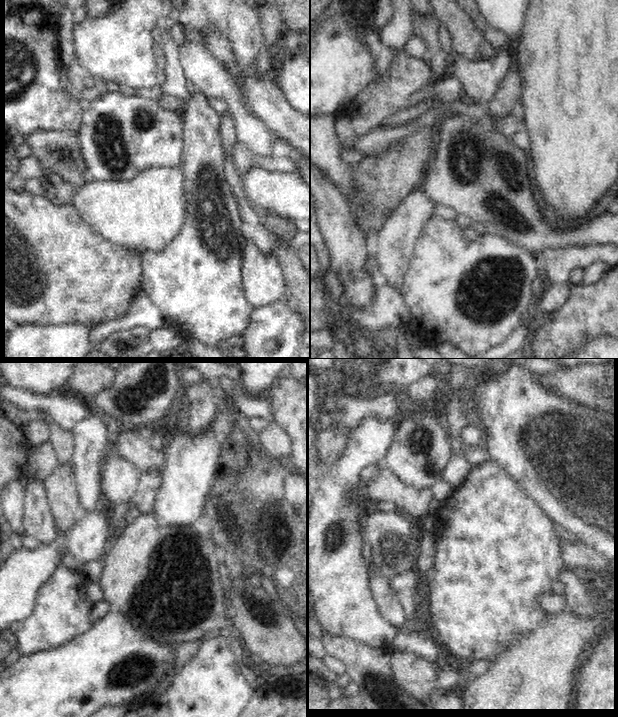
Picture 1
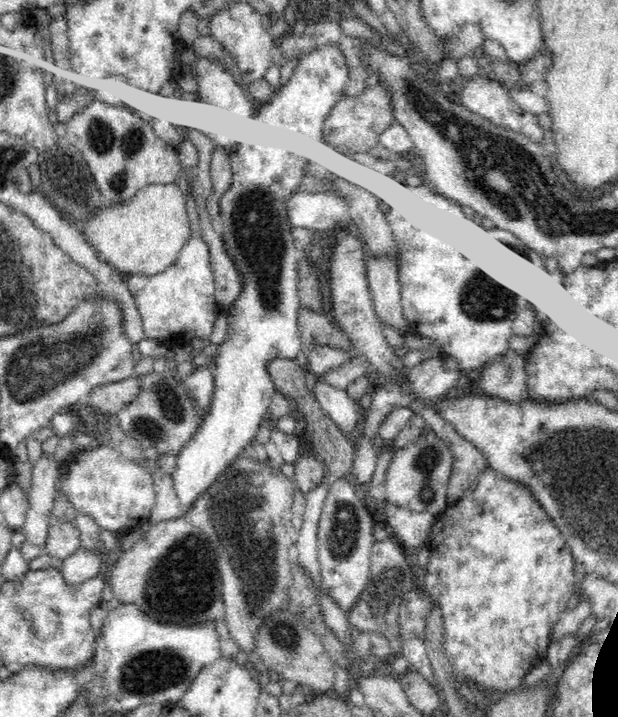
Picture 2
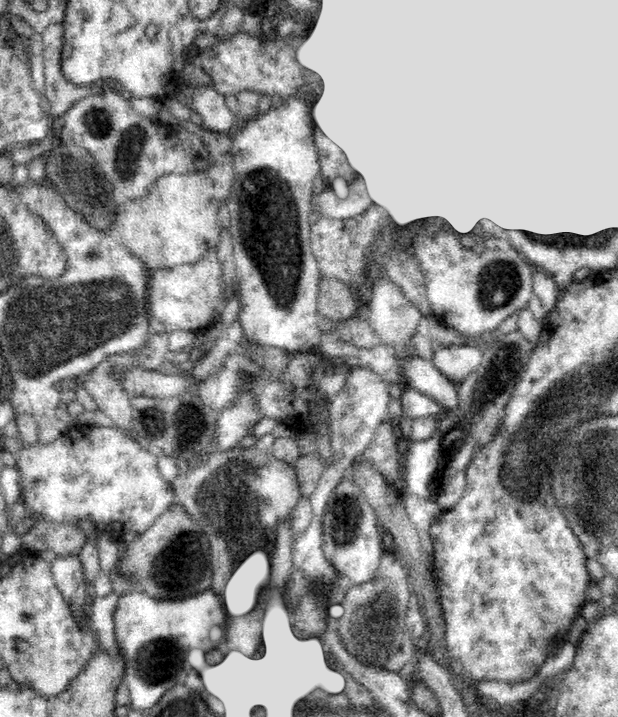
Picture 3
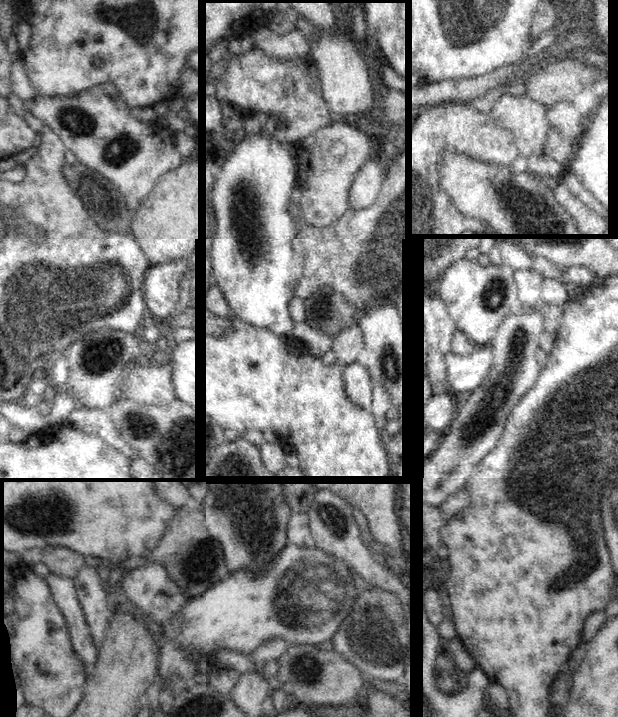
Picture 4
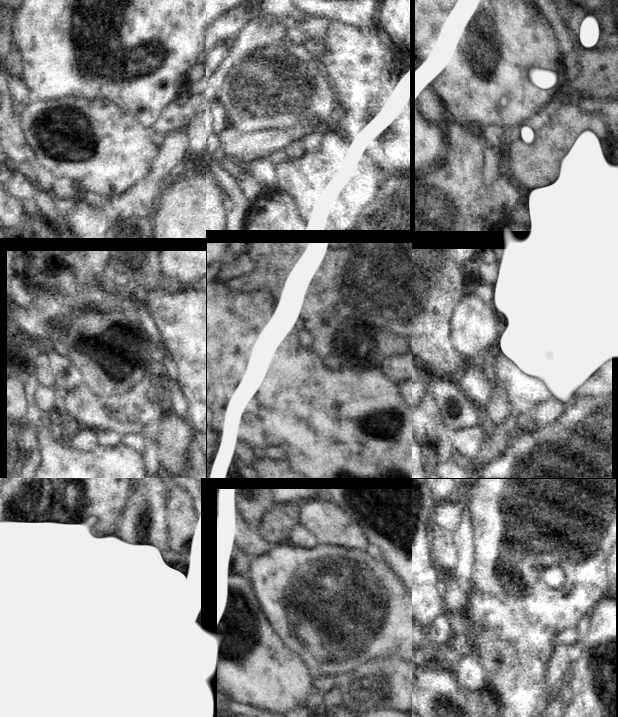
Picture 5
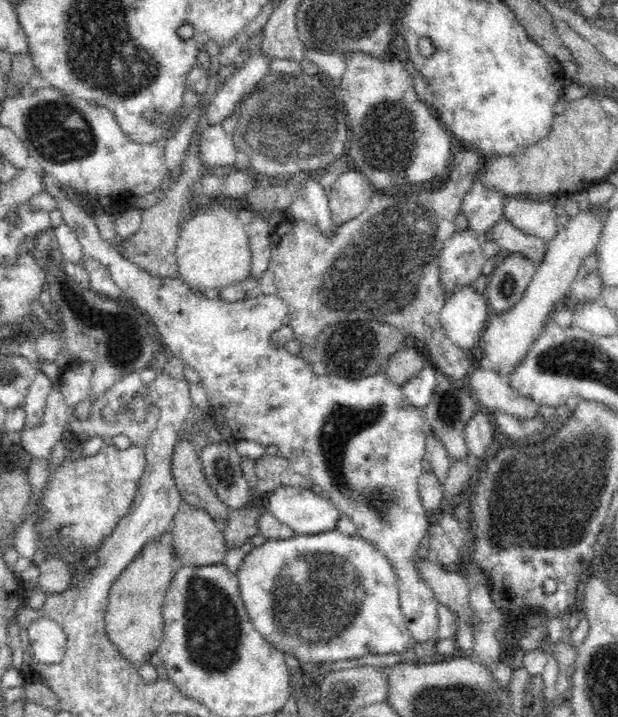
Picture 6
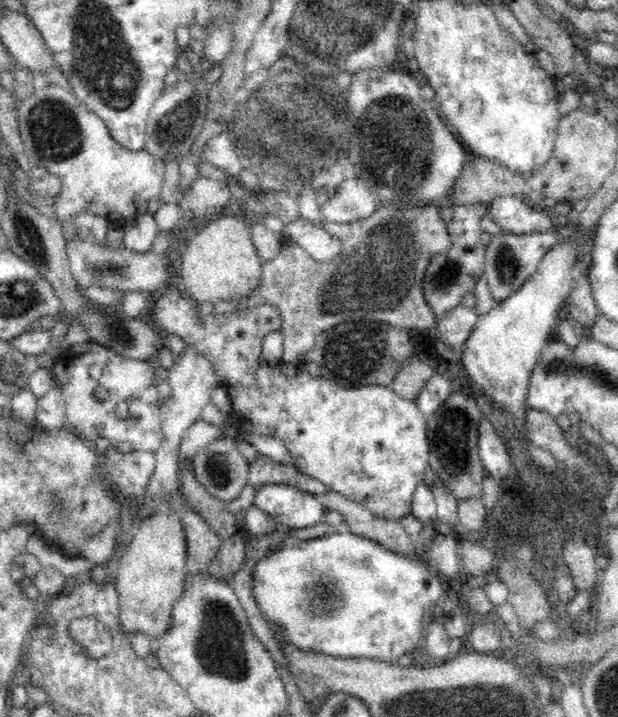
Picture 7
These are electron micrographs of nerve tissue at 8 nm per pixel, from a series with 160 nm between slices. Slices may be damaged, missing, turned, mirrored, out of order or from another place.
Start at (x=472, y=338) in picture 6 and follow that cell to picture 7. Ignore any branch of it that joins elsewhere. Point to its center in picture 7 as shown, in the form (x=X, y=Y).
(x=459, y=324)

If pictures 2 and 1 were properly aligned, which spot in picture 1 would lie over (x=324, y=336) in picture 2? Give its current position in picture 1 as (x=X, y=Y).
(x=336, y=326)

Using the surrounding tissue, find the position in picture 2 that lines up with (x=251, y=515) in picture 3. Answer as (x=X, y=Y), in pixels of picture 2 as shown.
(x=255, y=523)

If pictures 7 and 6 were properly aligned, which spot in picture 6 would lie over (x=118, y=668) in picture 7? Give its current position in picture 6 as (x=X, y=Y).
(x=118, y=668)

